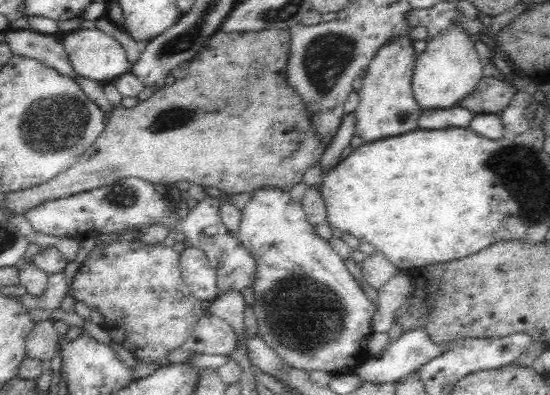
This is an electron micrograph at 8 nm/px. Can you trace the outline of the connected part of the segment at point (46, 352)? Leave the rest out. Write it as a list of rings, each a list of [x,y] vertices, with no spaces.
[[[37,321],[25,338],[25,352],[29,358],[49,362],[59,350],[59,335],[53,321]]]

